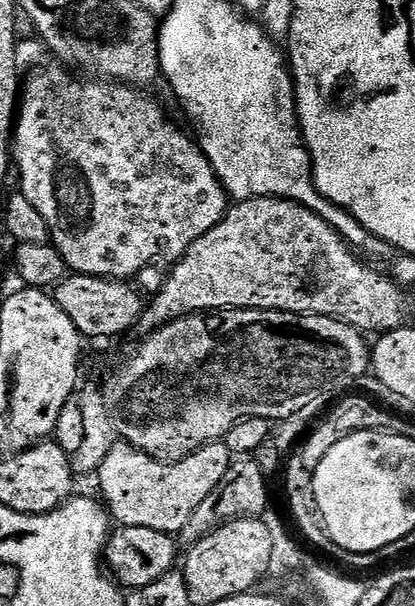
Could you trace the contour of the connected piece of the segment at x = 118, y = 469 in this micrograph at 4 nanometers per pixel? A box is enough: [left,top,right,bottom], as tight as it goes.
[98,441,234,535]

